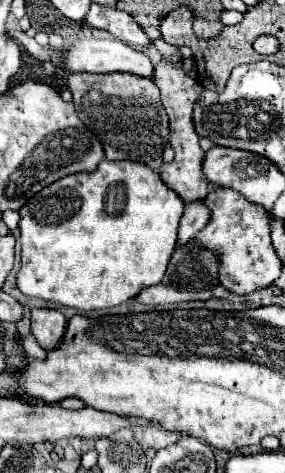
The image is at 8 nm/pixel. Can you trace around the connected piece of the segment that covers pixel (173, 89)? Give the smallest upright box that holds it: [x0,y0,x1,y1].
[154,59,208,203]

